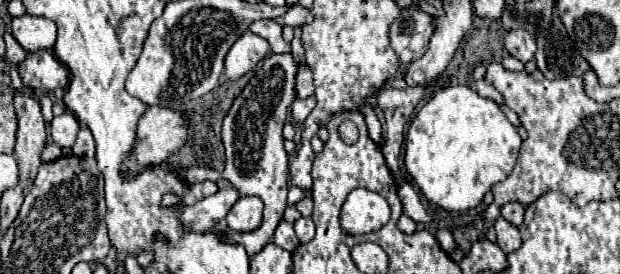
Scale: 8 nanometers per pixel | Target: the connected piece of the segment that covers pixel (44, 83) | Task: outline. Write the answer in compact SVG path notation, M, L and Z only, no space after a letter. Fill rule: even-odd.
M34 51L28 53L28 59L18 67L20 77L26 85L52 93L58 87L68 85L68 71L60 61L48 51Z

